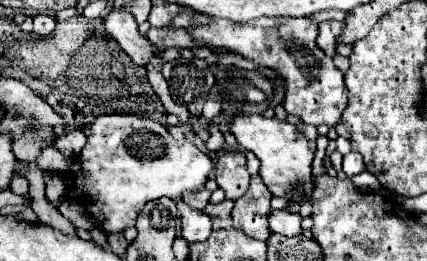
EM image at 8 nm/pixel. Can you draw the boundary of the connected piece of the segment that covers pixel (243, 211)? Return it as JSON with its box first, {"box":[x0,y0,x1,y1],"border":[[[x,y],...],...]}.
{"box":[233,176,271,240],"border":[[[253,176],[251,188],[235,202],[233,208],[233,222],[235,228],[241,230],[243,234],[259,240],[267,240],[269,228],[267,228],[267,214],[271,212],[271,192],[263,184],[261,176]]]}

